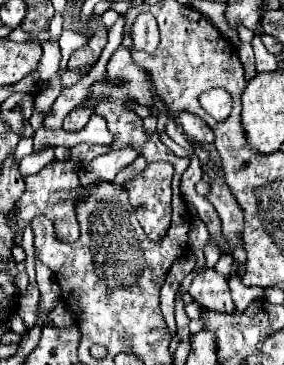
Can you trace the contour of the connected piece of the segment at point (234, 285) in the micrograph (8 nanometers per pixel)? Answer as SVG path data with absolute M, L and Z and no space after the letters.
M237 275L228 279L228 285L231 296L235 302L235 307L237 307L237 309L235 309L235 313L239 313L239 311L243 311L245 307L249 307L249 303L251 303L251 301L255 301L255 299L261 299L261 297L263 297L263 288L245 287Z

